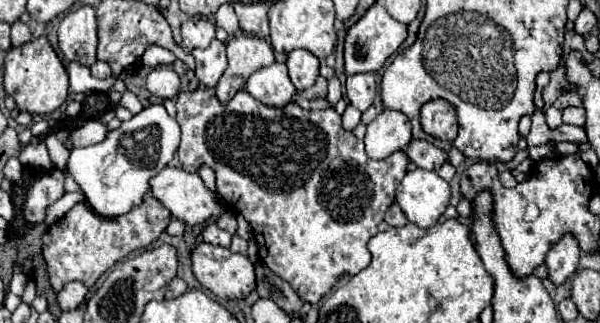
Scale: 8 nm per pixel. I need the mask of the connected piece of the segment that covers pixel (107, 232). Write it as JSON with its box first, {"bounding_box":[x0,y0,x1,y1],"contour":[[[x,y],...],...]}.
{"bounding_box":[42,193,171,291],"contour":[[[151,193],[145,195],[143,205],[117,219],[105,219],[91,211],[89,205],[77,203],[63,219],[49,227],[42,238],[42,255],[51,273],[51,287],[59,291],[59,287],[67,281],[81,281],[87,287],[93,287],[95,281],[117,261],[157,241],[157,237],[165,231],[169,217],[171,213]]]}

